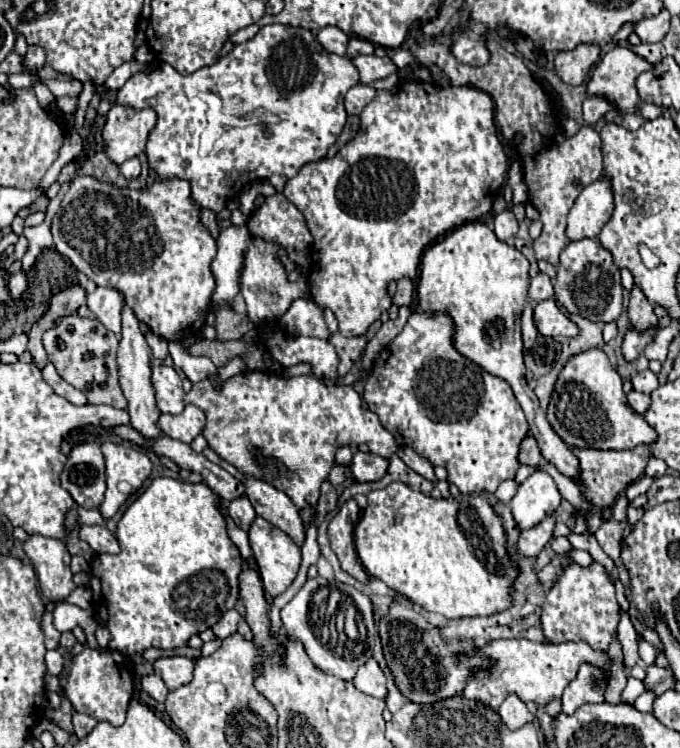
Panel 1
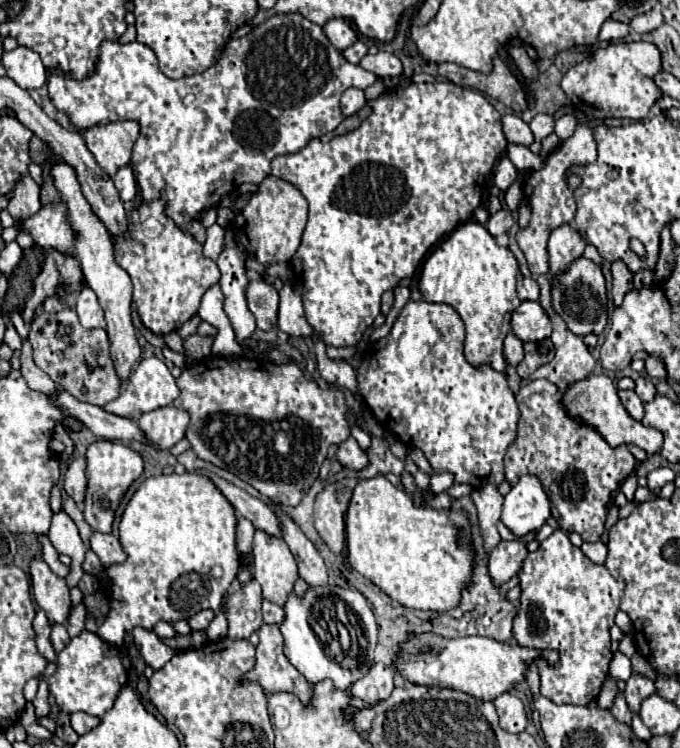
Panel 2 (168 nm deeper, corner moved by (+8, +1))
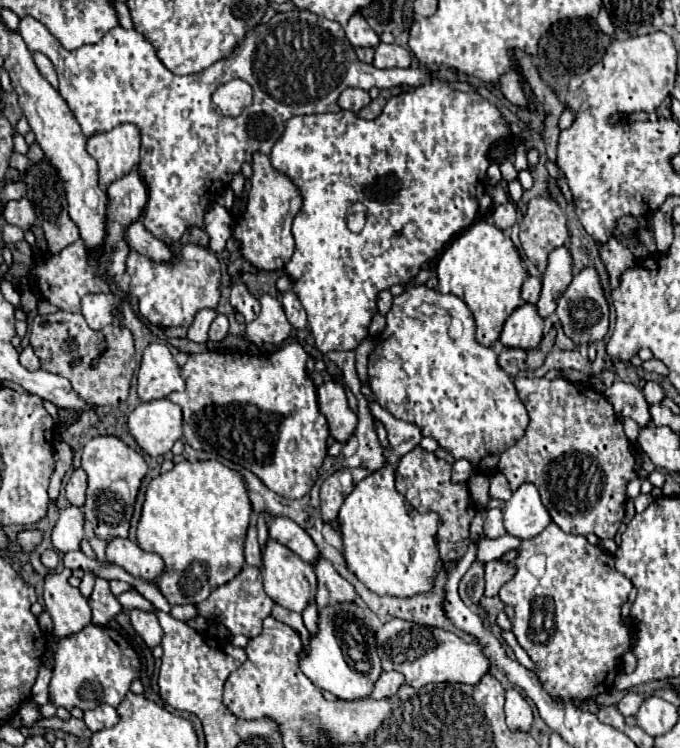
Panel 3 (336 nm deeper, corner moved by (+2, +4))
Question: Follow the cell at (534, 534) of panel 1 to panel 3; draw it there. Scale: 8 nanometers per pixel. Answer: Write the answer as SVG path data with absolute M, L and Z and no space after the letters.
M500 560L488 562L484 566L484 576L486 576L486 588L484 588L484 596L496 596L498 590L514 576L514 566L504 564Z

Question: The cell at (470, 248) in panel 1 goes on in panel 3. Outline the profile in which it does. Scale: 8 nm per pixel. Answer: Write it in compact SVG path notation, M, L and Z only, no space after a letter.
M478 220L466 228L452 244L444 250L436 266L438 290L442 294L454 294L466 302L474 320L476 320L476 340L482 346L492 346L498 342L500 330L506 318L522 306L520 286L528 278L528 272L522 266L520 254L514 248L512 240L504 236L488 220Z

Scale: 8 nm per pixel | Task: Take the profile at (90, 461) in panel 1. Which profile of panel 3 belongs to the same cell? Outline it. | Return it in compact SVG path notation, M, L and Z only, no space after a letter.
M76 468L70 476L70 480L64 486L66 492L66 500L74 506L82 506L84 504L84 496L86 496L86 472L82 468Z

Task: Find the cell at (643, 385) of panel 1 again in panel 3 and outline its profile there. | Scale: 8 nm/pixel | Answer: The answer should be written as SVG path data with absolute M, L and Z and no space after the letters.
M646 382L642 392L644 392L644 398L646 398L648 404L658 404L658 402L664 400L664 392L656 382Z

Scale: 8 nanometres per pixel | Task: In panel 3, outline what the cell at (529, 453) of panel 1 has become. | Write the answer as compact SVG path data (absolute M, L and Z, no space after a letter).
M514 378L514 388L526 406L530 422L526 434L514 446L510 446L510 450L500 454L500 472L508 478L512 492L522 484L532 482L538 488L542 504L546 506L552 522L556 522L562 530L584 536L592 532L600 540L614 538L624 518L626 486L638 476L636 458L630 452L630 440L626 438L614 408L592 384L574 384L564 378Z

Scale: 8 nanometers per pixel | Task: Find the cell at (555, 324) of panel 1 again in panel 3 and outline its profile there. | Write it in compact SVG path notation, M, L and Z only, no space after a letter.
M522 304L510 314L498 340L506 348L532 350L542 340L542 334L544 334L544 320L538 316L536 306Z

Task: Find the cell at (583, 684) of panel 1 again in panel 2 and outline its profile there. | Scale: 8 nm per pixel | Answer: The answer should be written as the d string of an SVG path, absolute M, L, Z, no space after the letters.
M562 529L544 539L538 551L528 553L520 569L520 613L514 619L518 645L536 649L558 649L560 663L550 667L536 661L540 671L540 693L562 705L588 705L598 699L612 659L610 627L618 613L622 585L614 581L604 565L590 561L574 547Z

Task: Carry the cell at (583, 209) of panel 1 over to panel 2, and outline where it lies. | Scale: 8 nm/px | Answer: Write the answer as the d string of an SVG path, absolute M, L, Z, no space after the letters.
M570 223L554 229L550 235L550 241L548 241L550 271L554 275L562 273L576 257L580 257L584 253L584 247L586 247L584 235Z

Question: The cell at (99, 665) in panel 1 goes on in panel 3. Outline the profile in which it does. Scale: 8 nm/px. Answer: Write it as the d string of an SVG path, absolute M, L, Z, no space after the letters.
M86 626L82 632L60 640L56 646L54 670L50 680L50 702L54 706L64 706L68 710L72 710L74 706L80 710L92 710L98 708L100 704L118 706L122 698L128 694L132 680L138 676L140 676L140 658L116 630L106 626Z

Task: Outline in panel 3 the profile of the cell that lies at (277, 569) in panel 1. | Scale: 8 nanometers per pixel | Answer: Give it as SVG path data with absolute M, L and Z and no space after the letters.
M270 540L266 550L264 550L264 568L262 568L262 576L264 576L264 590L266 594L280 606L294 610L294 612L304 612L304 608L314 602L314 594L316 594L316 574L314 568L306 562L302 562L290 548L282 546L276 540Z

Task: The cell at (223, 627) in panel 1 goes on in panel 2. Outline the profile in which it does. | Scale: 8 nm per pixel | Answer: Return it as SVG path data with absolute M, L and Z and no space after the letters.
M206 609L206 611L196 613L192 619L188 619L188 623L190 623L190 627L192 627L194 631L204 631L204 629L210 625L212 619L214 619L214 611L212 611L212 609Z

